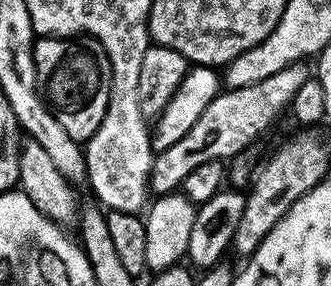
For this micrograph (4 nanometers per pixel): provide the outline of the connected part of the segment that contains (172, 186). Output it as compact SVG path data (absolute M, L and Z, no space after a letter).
M302 61L279 69L279 73L275 73L275 77L267 77L267 81L222 90L207 105L202 116L185 136L166 151L156 152L151 176L152 190L158 196L176 192L187 175L192 170L199 169L199 165L212 159L229 161L235 155L248 152L248 147L280 117L281 110L284 107L286 110L292 104L295 93L299 93L303 86L303 81L310 78L310 64Z

